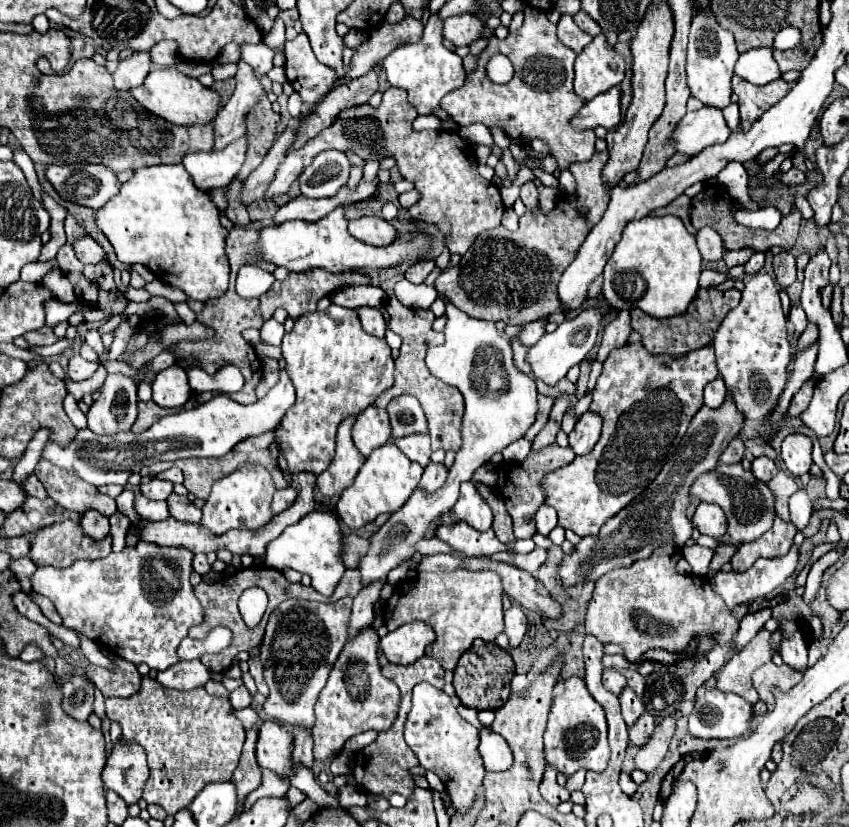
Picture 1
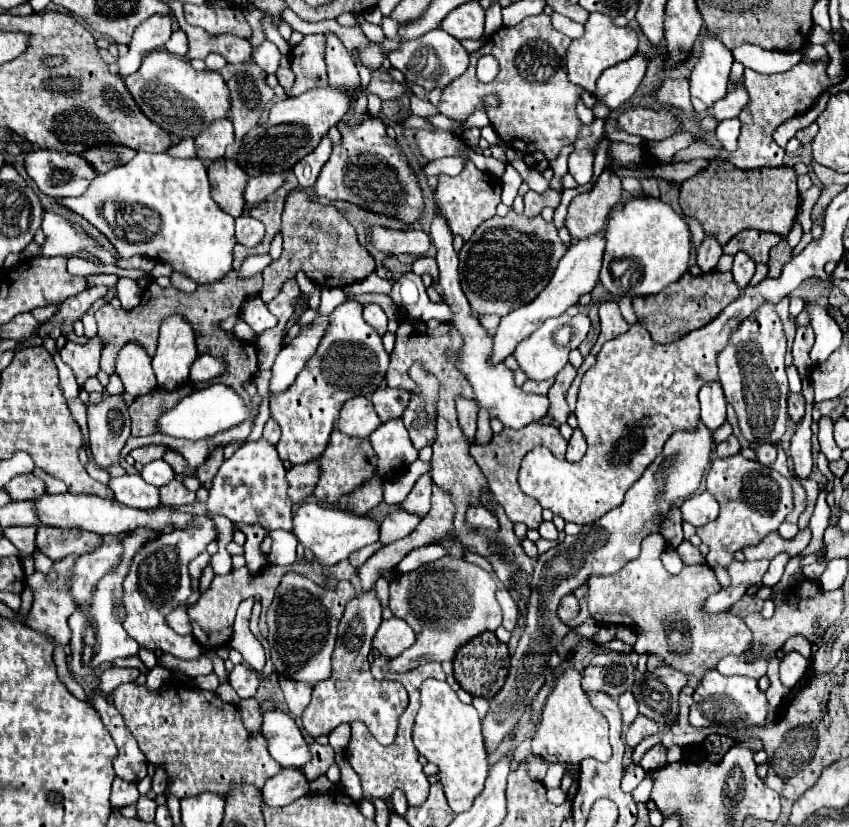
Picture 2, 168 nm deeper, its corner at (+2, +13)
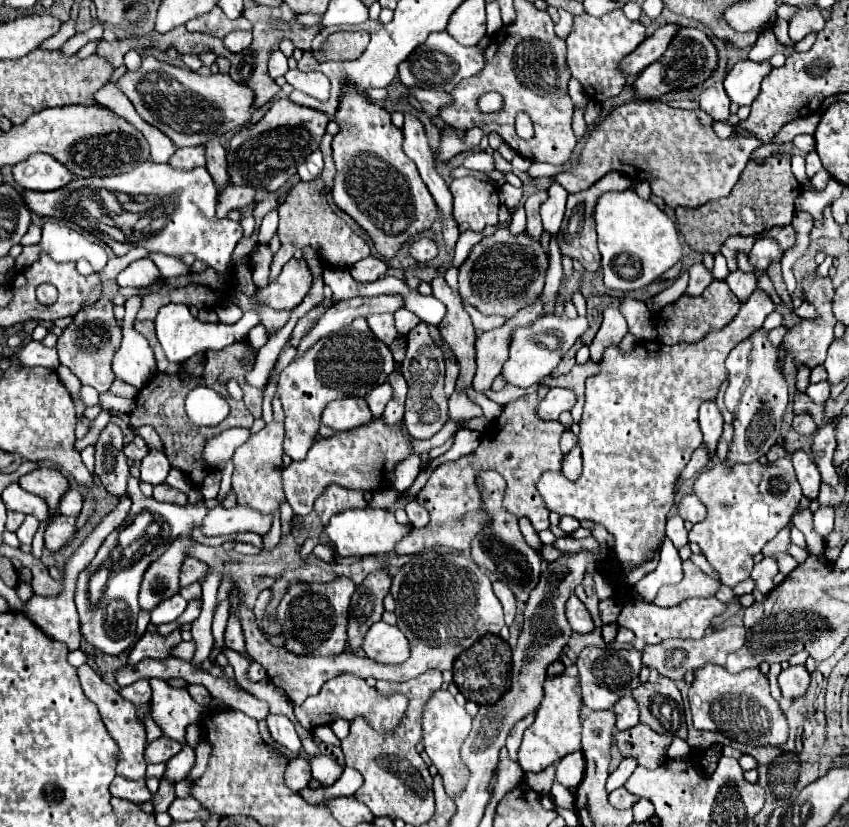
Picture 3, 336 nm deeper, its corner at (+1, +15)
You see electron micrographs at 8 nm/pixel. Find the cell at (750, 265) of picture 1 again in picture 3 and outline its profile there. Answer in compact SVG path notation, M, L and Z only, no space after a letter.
M732 272L726 282L728 282L730 290L736 294L736 298L738 298L740 302L746 302L746 300L750 298L750 294L756 290L756 278L754 278L752 272L750 272L750 274Z

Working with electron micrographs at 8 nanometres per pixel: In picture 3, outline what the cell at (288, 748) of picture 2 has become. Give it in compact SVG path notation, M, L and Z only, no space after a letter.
M268 714L266 724L268 724L268 730L270 730L270 736L272 736L280 746L286 746L286 748L292 750L292 752L296 752L296 750L302 748L300 738L298 738L296 728L294 728L294 724L290 722L290 718L286 718L286 716L282 716L282 714Z

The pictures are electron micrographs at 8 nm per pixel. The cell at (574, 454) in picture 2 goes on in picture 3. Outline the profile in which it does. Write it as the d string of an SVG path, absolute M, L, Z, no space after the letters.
M576 446L562 462L562 474L568 480L578 480L582 474L582 456L580 456L580 448Z

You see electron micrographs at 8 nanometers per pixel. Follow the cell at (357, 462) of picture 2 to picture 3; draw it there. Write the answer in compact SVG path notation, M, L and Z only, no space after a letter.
M330 486L324 490L324 494L316 500L314 504L314 510L316 514L320 516L322 520L322 526L328 526L330 518L344 512L344 510L350 510L350 508L366 508L366 500L364 500L364 494L358 492L358 490L342 490L338 486Z

